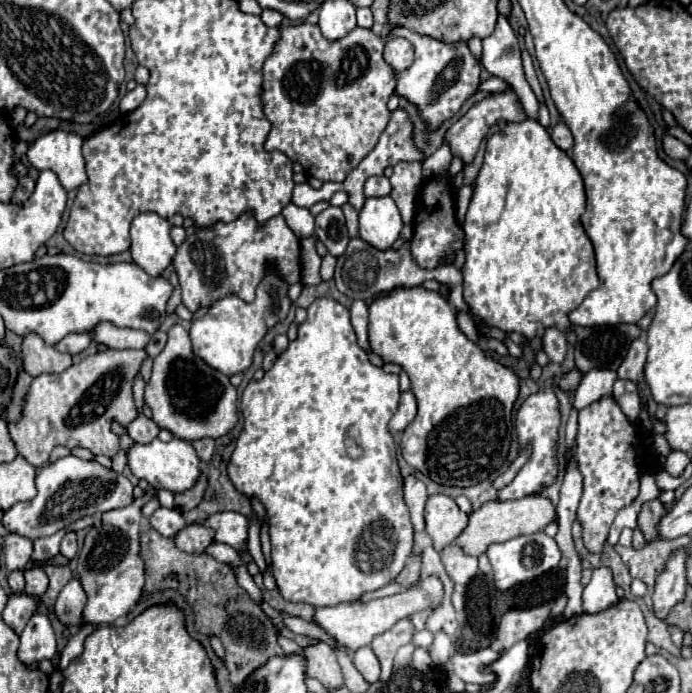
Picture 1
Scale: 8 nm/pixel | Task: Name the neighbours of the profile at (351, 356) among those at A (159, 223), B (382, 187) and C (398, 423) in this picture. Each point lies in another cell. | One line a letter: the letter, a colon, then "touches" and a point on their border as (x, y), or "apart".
A: apart
B: apart
C: touches (393, 414)

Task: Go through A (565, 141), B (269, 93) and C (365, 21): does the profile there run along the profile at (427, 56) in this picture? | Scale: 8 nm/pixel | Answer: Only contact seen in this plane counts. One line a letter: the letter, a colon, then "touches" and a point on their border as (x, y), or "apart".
A: apart
B: touches (395, 81)
C: apart

